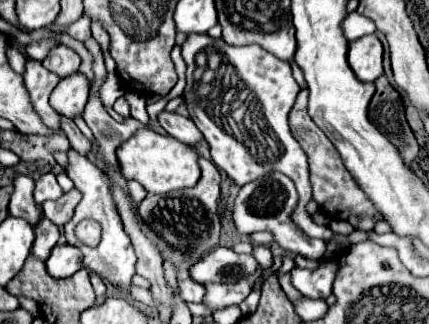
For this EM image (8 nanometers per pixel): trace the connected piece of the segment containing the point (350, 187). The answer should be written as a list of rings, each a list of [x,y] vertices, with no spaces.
[[[307,90],[299,92],[297,102],[289,114],[289,126],[291,126],[291,134],[301,144],[301,148],[305,150],[307,160],[309,160],[309,182],[311,182],[311,190],[313,190],[313,200],[321,206],[321,210],[329,218],[345,220],[355,230],[373,230],[375,224],[379,220],[383,220],[383,216],[375,210],[375,204],[367,198],[367,194],[363,194],[363,190],[359,188],[359,184],[355,182],[351,172],[345,170],[345,164],[343,164],[337,148],[331,144],[331,140],[323,134],[323,130],[307,114],[307,96],[309,96]]]

